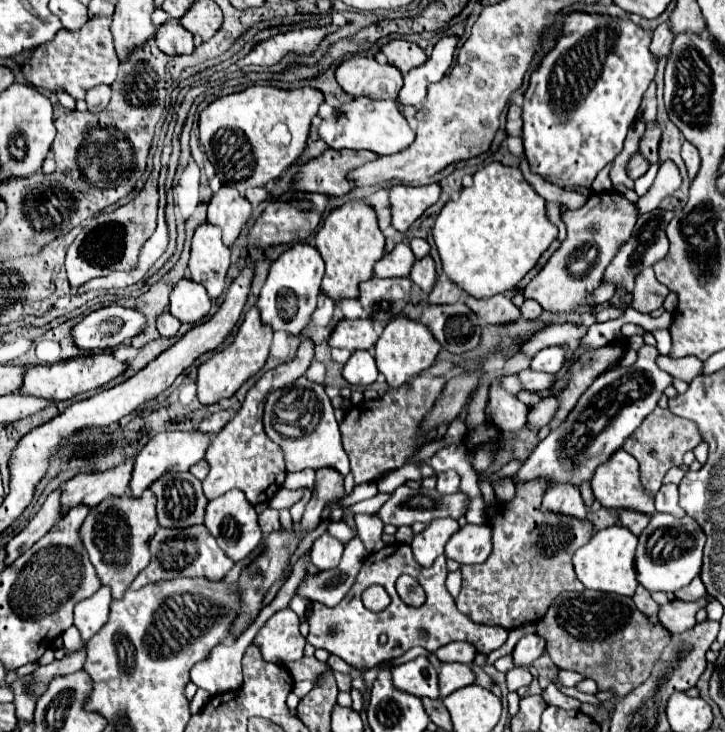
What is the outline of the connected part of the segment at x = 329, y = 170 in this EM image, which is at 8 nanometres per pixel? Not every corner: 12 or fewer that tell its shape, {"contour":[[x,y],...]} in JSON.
{"contour":[[327,149],[307,161],[295,189],[345,195],[349,173],[377,153]]}

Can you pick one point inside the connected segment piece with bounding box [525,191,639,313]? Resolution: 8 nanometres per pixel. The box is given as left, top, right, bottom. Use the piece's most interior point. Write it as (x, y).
(594, 232)

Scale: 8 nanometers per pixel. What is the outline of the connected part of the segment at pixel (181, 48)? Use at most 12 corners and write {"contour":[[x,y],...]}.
{"contour":[[179,21],[157,29],[157,47],[167,55],[191,53],[193,35]]}

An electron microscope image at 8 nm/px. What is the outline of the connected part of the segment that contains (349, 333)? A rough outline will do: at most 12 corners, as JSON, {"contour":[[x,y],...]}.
{"contour":[[341,319],[331,347],[371,349],[379,335],[369,319]]}

